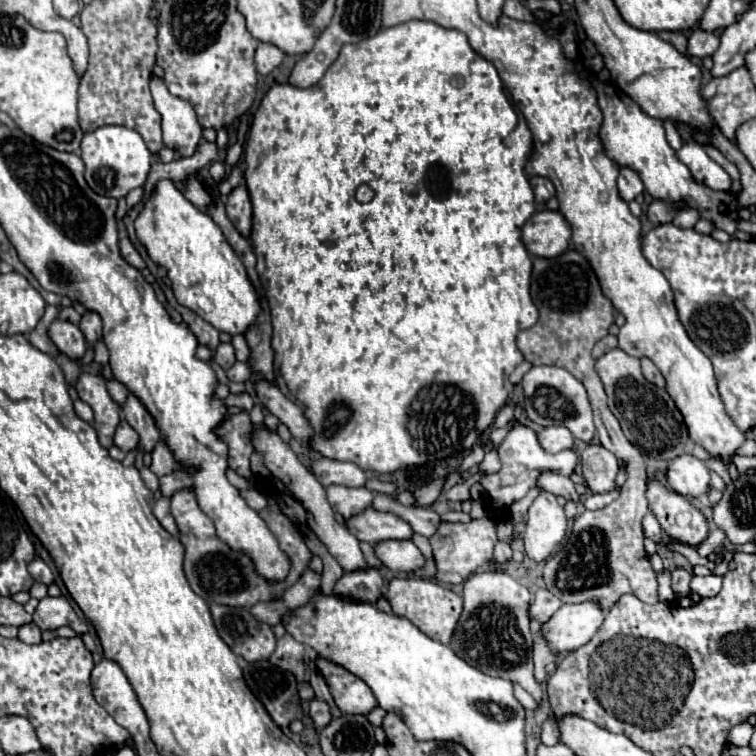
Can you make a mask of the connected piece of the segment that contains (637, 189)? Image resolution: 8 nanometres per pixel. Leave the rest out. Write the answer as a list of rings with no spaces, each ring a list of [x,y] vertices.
[[[620,167],[618,191],[620,191],[620,197],[624,201],[632,201],[636,195],[640,195],[644,191],[640,175],[634,169],[630,169],[630,167]]]

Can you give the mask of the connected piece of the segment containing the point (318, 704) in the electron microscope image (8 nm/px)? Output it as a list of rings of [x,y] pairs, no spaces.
[[[314,697],[314,699],[310,701],[310,717],[314,719],[316,729],[326,727],[326,725],[330,723],[330,719],[332,719],[328,703],[326,703],[326,701],[320,701],[320,699],[316,699],[316,697]]]

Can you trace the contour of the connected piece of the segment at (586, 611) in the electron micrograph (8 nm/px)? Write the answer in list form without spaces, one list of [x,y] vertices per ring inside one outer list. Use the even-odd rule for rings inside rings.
[[[586,601],[578,605],[562,605],[540,629],[540,635],[550,643],[550,649],[558,653],[576,651],[586,645],[598,627],[602,625],[606,611],[596,603]]]

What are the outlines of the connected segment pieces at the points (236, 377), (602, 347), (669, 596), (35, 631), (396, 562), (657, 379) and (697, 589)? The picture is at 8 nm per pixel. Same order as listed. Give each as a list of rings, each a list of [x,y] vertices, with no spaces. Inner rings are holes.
[[[236,361],[236,363],[226,371],[226,375],[228,375],[228,379],[234,381],[234,383],[244,383],[244,381],[250,379],[248,367],[246,367],[244,363],[240,363],[240,361]]]
[[[606,335],[606,337],[602,337],[602,339],[594,345],[592,355],[594,355],[594,359],[598,359],[600,355],[604,355],[606,351],[610,351],[610,349],[614,349],[614,347],[618,347],[618,339],[616,339],[614,335]]]
[[[664,569],[664,571],[656,573],[656,577],[658,577],[658,595],[660,595],[660,601],[672,603],[674,601],[674,591],[672,591],[672,581],[670,581],[670,571]]]
[[[26,623],[20,627],[18,639],[24,643],[40,643],[42,641],[42,631],[34,623]]]
[[[382,541],[374,547],[376,557],[396,573],[414,573],[422,569],[426,559],[412,541]]]
[[[642,357],[642,359],[640,359],[640,365],[642,365],[644,377],[646,377],[650,383],[654,383],[654,385],[658,385],[658,387],[664,387],[664,377],[662,377],[660,369],[658,369],[650,359]]]
[[[710,573],[710,575],[704,575],[704,577],[698,577],[694,575],[692,581],[690,581],[690,589],[694,593],[698,593],[700,597],[714,597],[722,587],[722,577]]]

